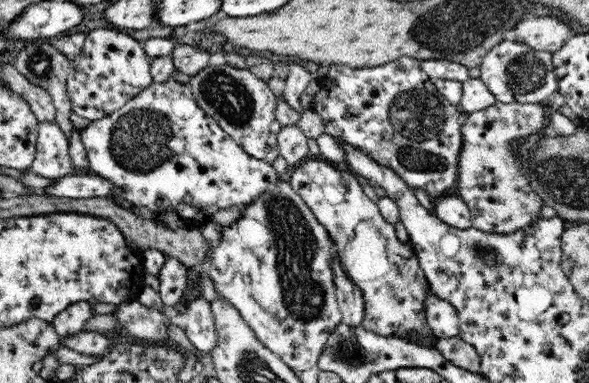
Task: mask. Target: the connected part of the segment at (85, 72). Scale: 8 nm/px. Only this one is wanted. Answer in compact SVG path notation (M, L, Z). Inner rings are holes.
M112 28L89 32L81 52L71 61L67 78L73 112L91 121L105 118L153 83L150 66L144 45L130 35Z

